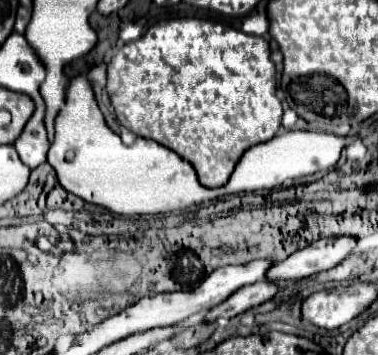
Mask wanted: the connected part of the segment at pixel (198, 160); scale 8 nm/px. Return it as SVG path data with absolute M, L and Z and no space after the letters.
M172 17L164 19L164 21L158 21L150 25L140 39L135 39L135 23L138 22L135 22L135 20L121 22L116 43L122 43L124 45L119 47L116 55L112 55L110 61L108 61L108 83L106 83L106 91L108 91L108 97L112 101L112 107L114 107L116 117L120 119L120 123L126 129L130 129L132 133L136 133L138 137L152 139L152 141L156 141L156 143L172 149L174 153L178 153L184 161L188 161L194 167L194 171L198 175L198 181L204 187L220 187L220 185L226 185L226 181L232 175L234 165L242 157L242 153L248 147L256 145L256 143L262 143L262 141L272 139L276 135L276 131L280 129L282 105L280 105L280 101L274 95L274 91L276 91L276 69L274 69L274 63L270 61L268 41L262 39L262 37L256 37L256 35L246 35L246 33L234 29L234 27L226 27L222 23L216 23L216 21L208 21L208 19L198 17Z

